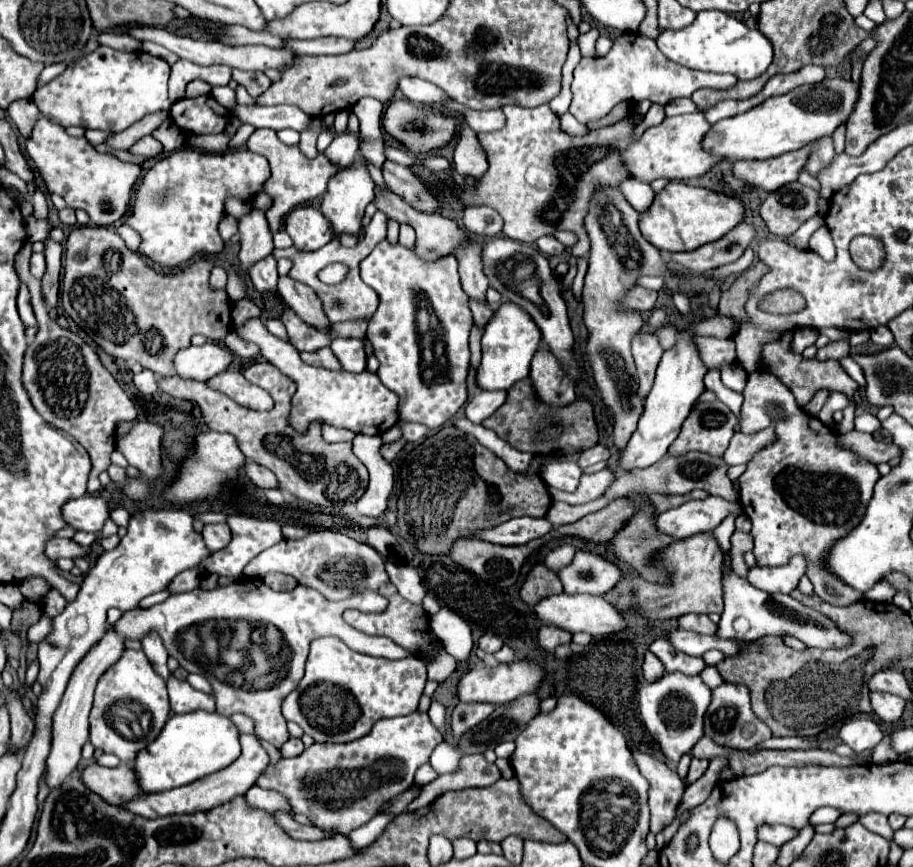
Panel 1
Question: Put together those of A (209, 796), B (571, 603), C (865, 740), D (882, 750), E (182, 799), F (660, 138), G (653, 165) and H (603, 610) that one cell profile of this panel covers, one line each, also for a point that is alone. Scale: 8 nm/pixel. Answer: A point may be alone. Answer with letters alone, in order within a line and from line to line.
A E
B H
C
D
F G

